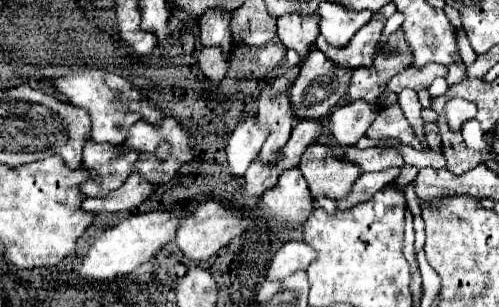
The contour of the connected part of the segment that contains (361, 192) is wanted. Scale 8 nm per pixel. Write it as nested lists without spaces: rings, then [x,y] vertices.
[[[388,168],[381,172],[362,173],[360,178],[352,184],[350,194],[337,201],[338,209],[346,210],[350,206],[356,206],[360,202],[370,200],[378,190],[382,190],[384,186],[388,186],[392,180],[395,180],[398,174],[400,174],[400,168]]]

